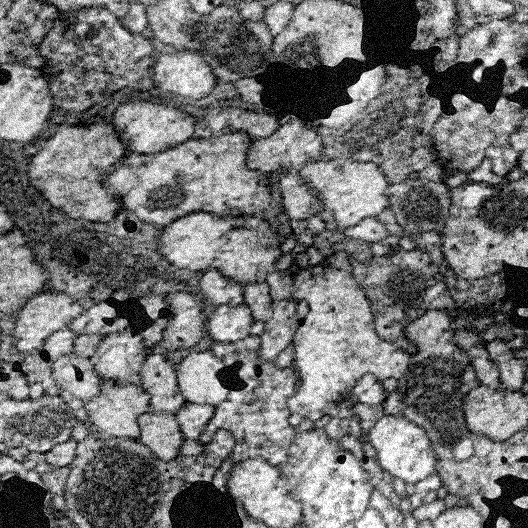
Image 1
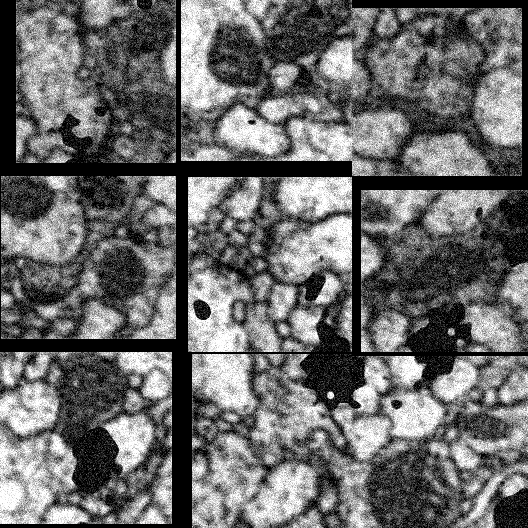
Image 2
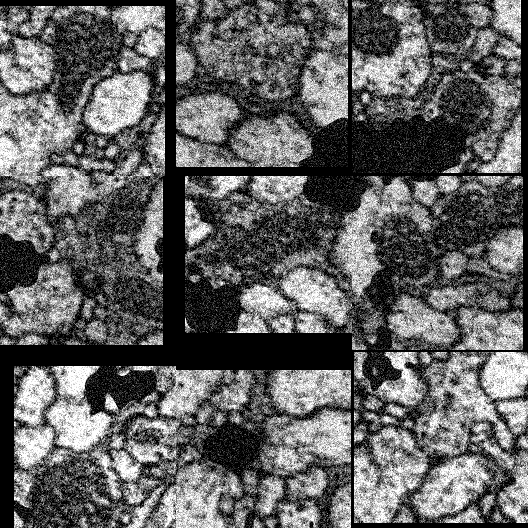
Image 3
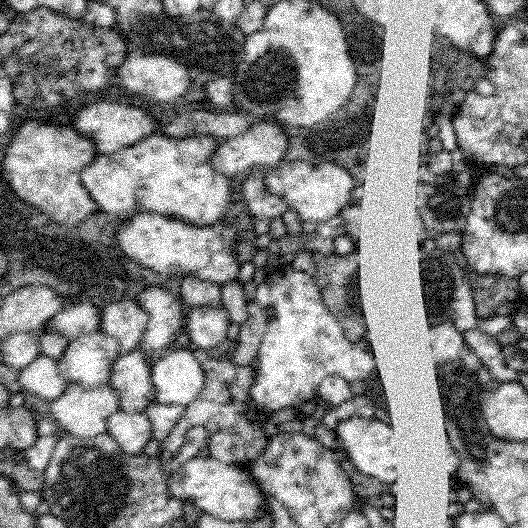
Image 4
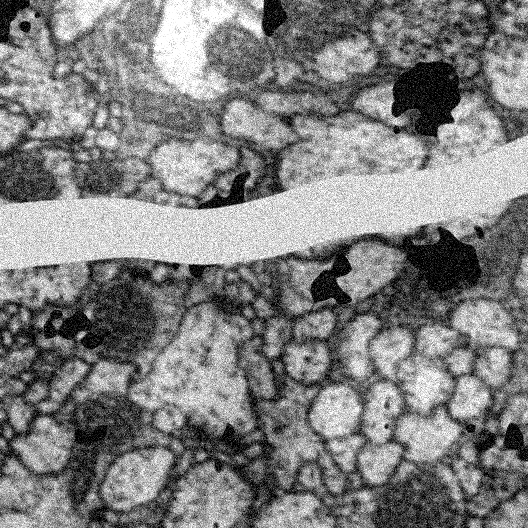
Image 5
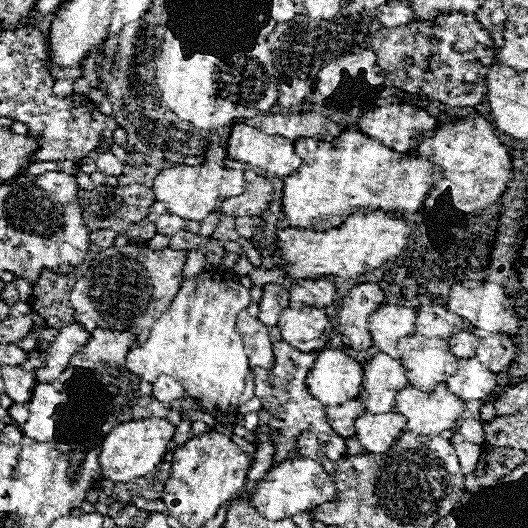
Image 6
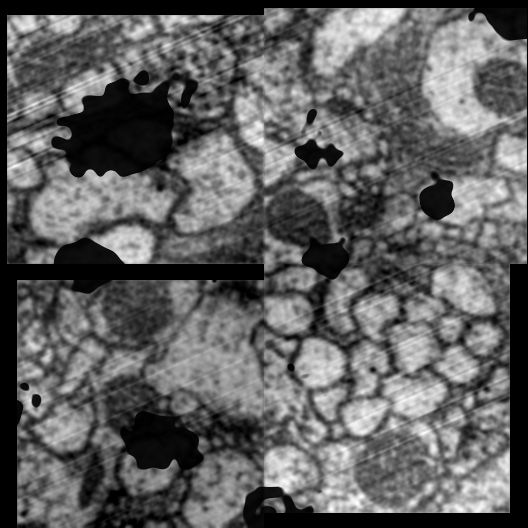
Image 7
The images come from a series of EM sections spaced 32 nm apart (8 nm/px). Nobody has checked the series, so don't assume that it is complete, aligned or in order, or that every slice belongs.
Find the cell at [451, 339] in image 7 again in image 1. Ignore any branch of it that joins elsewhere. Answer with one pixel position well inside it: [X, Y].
[85, 347]

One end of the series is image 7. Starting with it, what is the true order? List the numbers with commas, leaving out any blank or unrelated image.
7, 6, 5, 4, 3, 2, 1

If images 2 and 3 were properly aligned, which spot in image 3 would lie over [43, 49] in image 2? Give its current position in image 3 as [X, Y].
[15, 231]

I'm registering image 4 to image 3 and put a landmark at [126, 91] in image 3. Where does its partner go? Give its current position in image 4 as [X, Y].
[369, 437]

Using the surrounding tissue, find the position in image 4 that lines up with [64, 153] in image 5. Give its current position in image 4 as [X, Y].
[484, 178]

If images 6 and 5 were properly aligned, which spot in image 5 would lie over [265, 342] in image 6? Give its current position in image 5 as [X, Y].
[268, 376]

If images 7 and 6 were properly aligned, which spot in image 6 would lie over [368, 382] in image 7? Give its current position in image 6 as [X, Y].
[386, 397]

